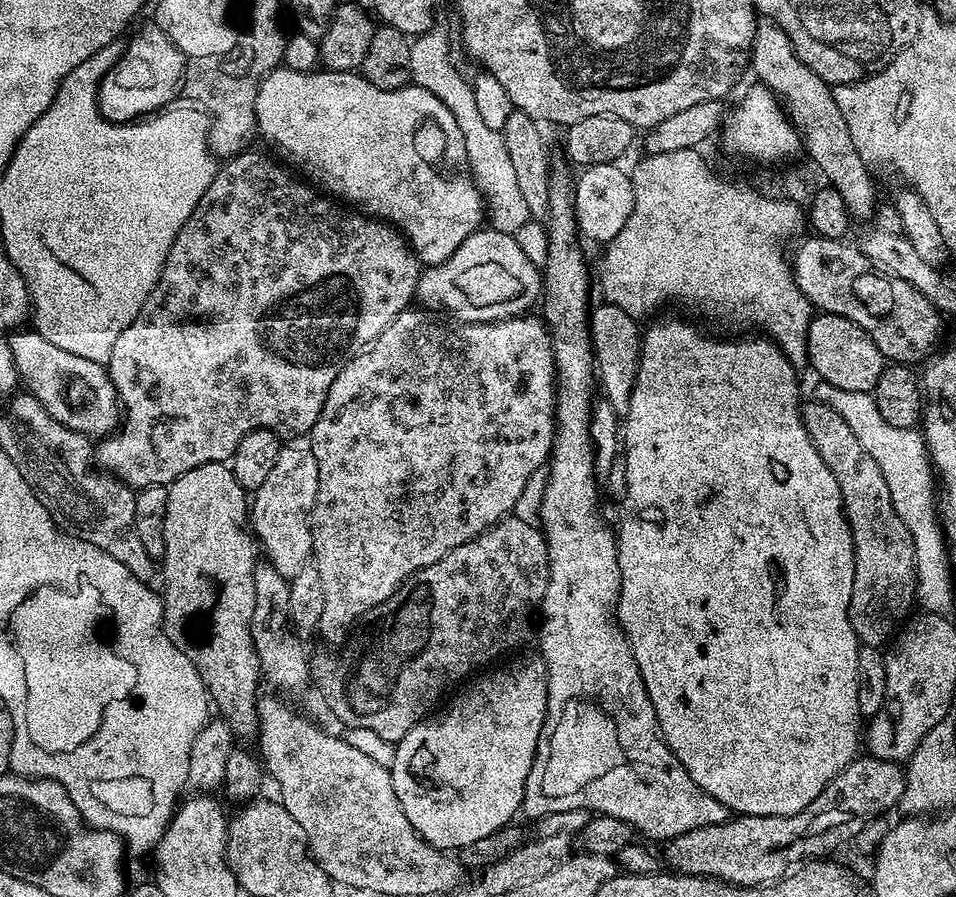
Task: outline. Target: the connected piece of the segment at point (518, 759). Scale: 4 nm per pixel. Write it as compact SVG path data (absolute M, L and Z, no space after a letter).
M532 654L532 656L526 657L525 660L511 660L512 659L509 659L507 662L504 662L509 662L509 664L502 665L497 672L485 671L483 674L480 674L485 674L485 676L477 675L475 678L469 679L467 683L463 685L463 688L465 687L464 692L458 693L457 696L453 698L452 705L450 705L445 712L437 711L435 714L429 715L427 718L421 720L420 723L415 724L396 744L394 762L390 769L394 793L397 794L401 809L405 812L406 818L409 819L411 826L418 835L426 841L444 843L450 840L458 840L457 842L467 842L486 838L488 834L494 834L494 832L500 828L511 825L513 821L516 820L516 812L518 816L518 813L521 811L524 802L526 778L530 774L530 766L536 757L538 738L542 734L542 726L546 718L548 675L546 674L546 666L539 655Z

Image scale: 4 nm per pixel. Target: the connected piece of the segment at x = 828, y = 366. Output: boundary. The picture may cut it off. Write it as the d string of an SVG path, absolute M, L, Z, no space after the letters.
M829 312L813 315L810 322L808 327L808 363L811 371L816 371L823 383L839 386L842 390L858 390L859 392L872 392L886 367L884 355L880 353L876 343L859 326L850 322L850 318L842 318L838 314Z

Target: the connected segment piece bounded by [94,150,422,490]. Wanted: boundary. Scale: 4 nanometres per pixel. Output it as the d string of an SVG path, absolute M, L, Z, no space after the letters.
M245 150L240 155L231 157L227 162L219 165L216 177L210 182L206 194L202 194L198 206L190 214L190 218L186 218L182 230L178 230L178 234L174 238L174 244L170 246L170 254L166 254L166 262L164 263L162 274L158 278L154 290L150 290L150 294L146 298L142 310L138 310L138 318L134 318L134 322L130 322L130 326L126 326L126 330L122 330L122 334L118 334L118 342L114 342L114 350L110 350L110 358L106 367L116 395L120 398L122 419L115 432L111 433L107 438L101 439L95 445L94 460L103 471L117 476L123 484L128 485L133 490L158 486L159 484L167 486L173 484L182 474L186 474L203 464L218 464L231 461L232 456L235 454L235 448L240 441L256 428L265 428L268 431L275 432L280 438L285 438L285 436L300 436L303 432L304 435L311 433L312 427L318 422L318 414L322 414L322 406L326 402L326 394L330 394L330 386L334 386L334 378L338 378L342 366L346 366L346 362L353 360L358 353L364 351L368 345L372 344L374 338L378 338L378 334L382 334L382 330L386 330L386 326L390 326L390 322L394 322L396 315L399 312L403 312L405 308L413 303L416 287L420 281L422 265L416 259L416 253L408 245L408 241L391 224L383 220L377 220L359 210L353 210L351 207L345 206L343 203L321 194L311 183L305 182L303 179L300 179L301 181L295 180L282 165L275 164L270 157L263 156L260 152L252 151Z

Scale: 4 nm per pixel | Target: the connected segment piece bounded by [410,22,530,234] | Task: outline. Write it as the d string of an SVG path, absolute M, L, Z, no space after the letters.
M440 22L433 23L428 31L410 43L411 83L430 90L430 94L434 94L434 98L438 98L442 106L454 114L454 122L458 122L458 130L462 130L462 142L466 142L468 168L476 179L480 195L484 197L487 223L499 232L514 234L530 217L517 183L517 175L514 174L513 163L510 162L509 151L506 150L506 142L502 132L490 130L490 125L482 119L469 77L464 77L456 69L451 52L452 44L448 41L447 30Z

